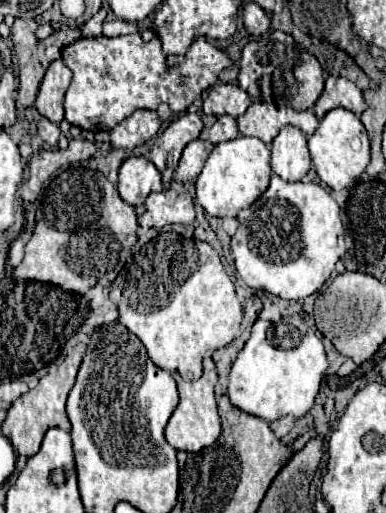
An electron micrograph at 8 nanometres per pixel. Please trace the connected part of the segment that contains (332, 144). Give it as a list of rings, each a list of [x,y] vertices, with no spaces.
[[[332,109],[322,117],[320,127],[308,139],[310,157],[318,177],[334,191],[342,191],[354,179],[358,179],[370,161],[370,141],[362,121],[348,109]]]

